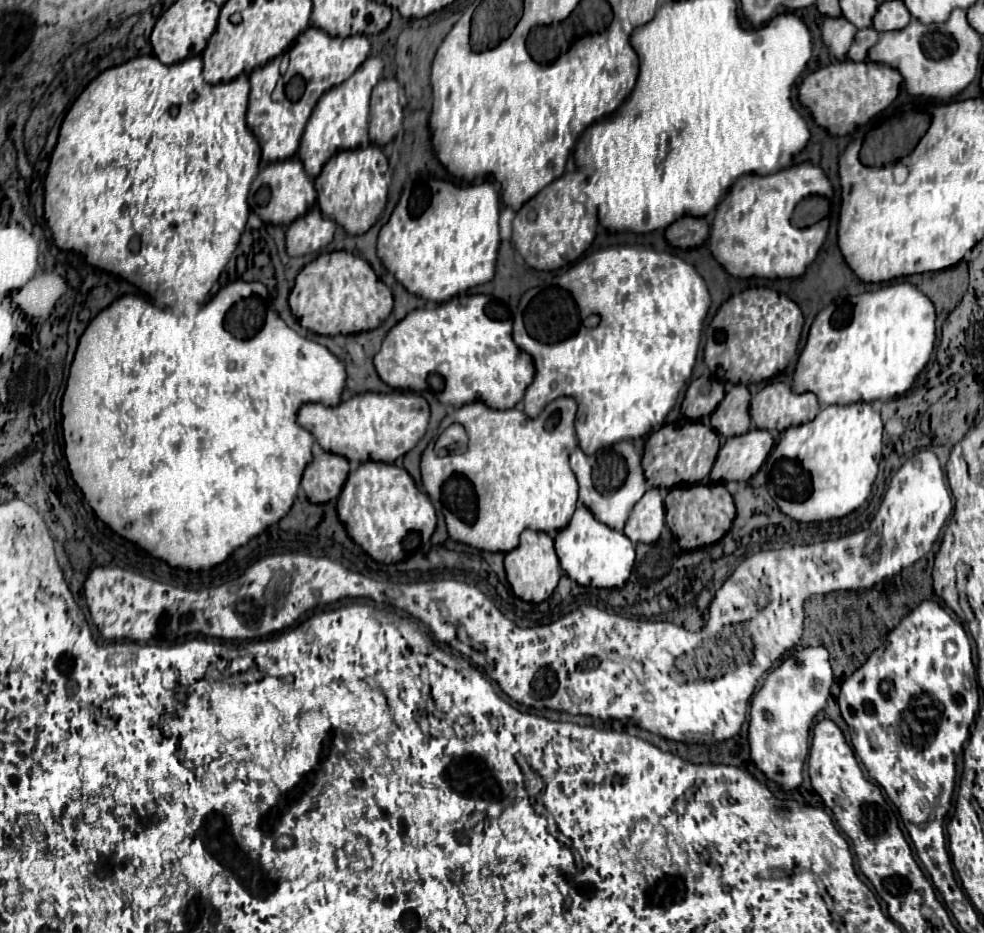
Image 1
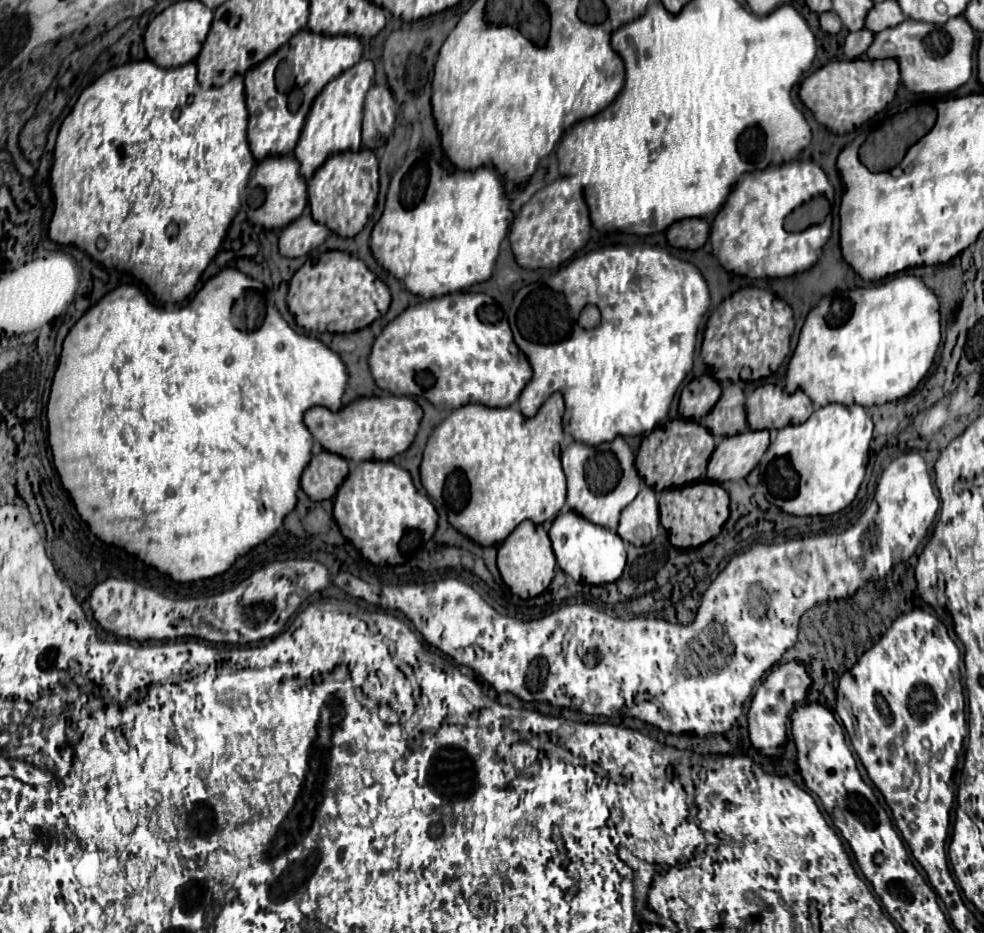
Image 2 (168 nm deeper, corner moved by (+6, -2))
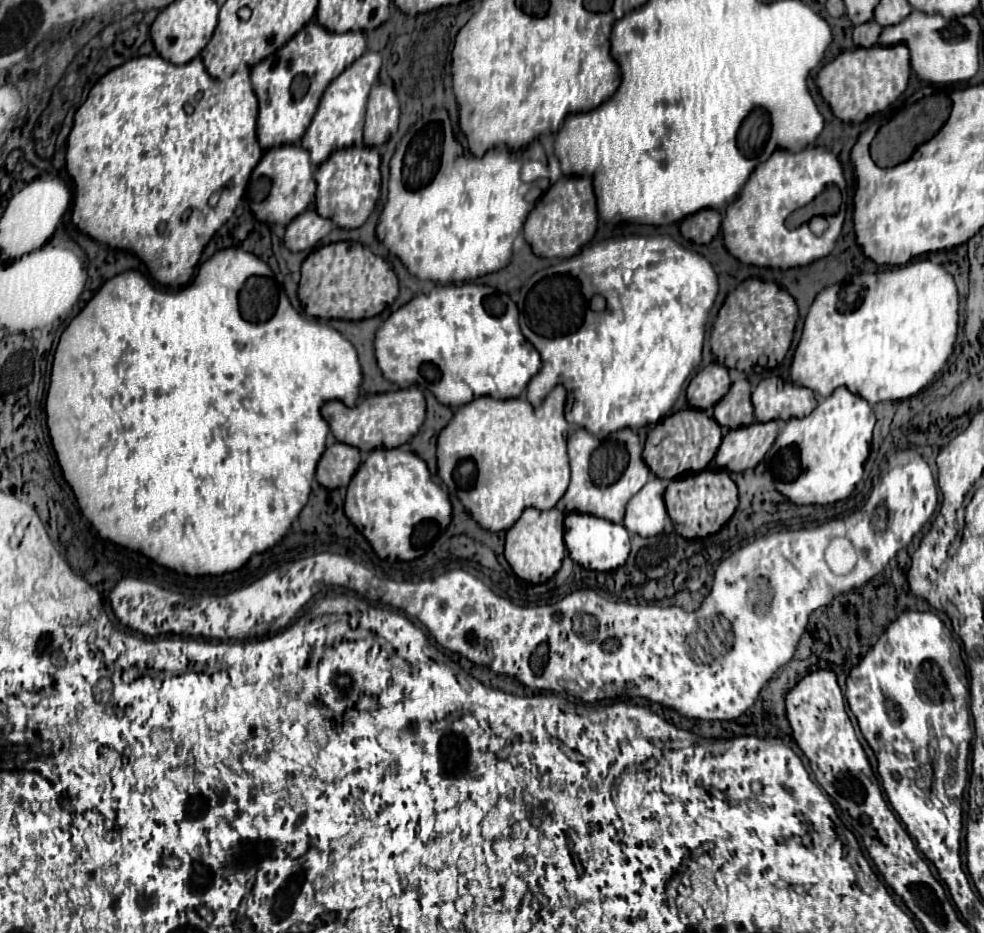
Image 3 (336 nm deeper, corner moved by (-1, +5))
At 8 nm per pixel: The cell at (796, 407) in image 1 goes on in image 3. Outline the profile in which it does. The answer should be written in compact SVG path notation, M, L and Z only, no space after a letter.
M768 377L758 383L752 393L752 405L756 421L788 421L792 417L806 417L816 407L812 389L794 387L780 377Z

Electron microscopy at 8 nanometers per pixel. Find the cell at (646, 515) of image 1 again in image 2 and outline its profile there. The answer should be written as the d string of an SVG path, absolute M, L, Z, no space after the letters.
M645 486L639 496L621 512L617 534L633 546L649 544L659 530L659 506L655 492Z

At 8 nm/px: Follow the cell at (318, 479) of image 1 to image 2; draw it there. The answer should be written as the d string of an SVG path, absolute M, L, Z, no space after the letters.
M321 452L311 458L309 466L303 472L301 488L311 500L327 500L337 494L337 488L343 484L349 472L349 464L343 456L331 452Z

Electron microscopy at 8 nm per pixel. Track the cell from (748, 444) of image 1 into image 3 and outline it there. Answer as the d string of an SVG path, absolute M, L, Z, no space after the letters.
M752 423L748 427L732 429L722 437L722 445L714 457L716 467L728 473L754 469L776 439L776 423Z

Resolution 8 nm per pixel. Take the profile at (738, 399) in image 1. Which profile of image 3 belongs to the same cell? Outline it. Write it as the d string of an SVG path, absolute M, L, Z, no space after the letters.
M738 379L732 383L730 391L714 407L714 417L722 427L744 427L754 423L754 409L750 403L750 383Z

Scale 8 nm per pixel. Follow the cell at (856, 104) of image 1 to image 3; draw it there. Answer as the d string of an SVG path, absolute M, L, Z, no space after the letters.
M904 45L896 47L870 47L844 51L834 61L824 65L816 75L816 85L830 105L832 113L848 123L862 123L864 117L884 111L906 89L910 77L910 59Z

